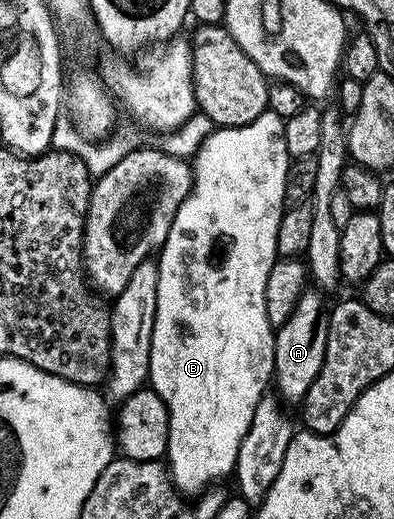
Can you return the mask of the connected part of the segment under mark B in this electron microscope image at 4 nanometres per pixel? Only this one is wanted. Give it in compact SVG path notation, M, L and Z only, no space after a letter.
M268 109L247 126L226 126L212 131L205 142L198 148L191 159L193 168L193 190L187 200L179 208L171 226L171 232L165 243L161 245L157 263L157 311L151 336L151 352L149 353L148 385L165 402L169 410L169 448L167 451L167 469L174 479L198 478L205 484L213 484L216 478L225 478L234 473L239 456L239 448L251 428L251 420L255 416L255 408L259 400L265 397L271 386L273 377L273 361L275 360L275 328L267 320L267 276L277 263L277 237L279 224L287 209L285 185L291 159L285 143L285 119L279 117L274 110Z

